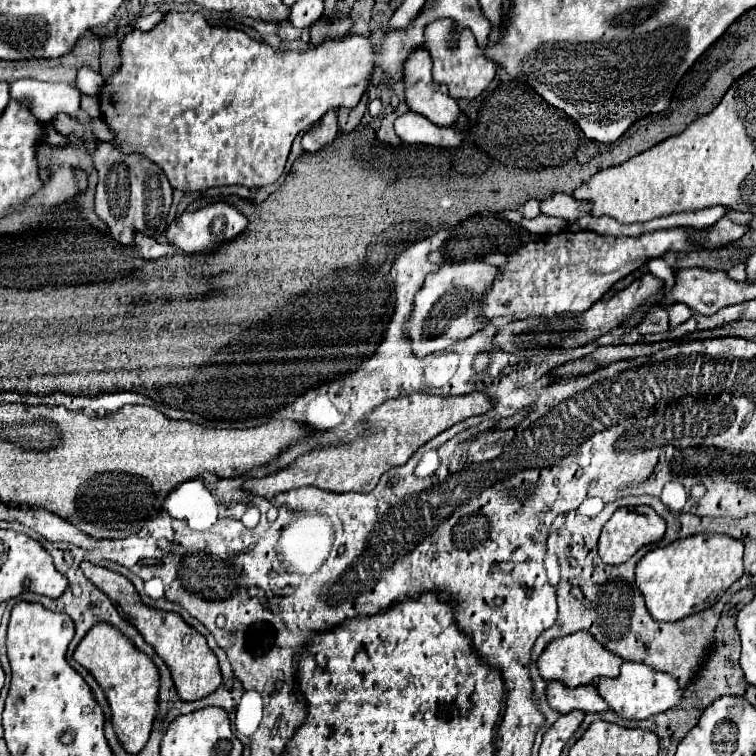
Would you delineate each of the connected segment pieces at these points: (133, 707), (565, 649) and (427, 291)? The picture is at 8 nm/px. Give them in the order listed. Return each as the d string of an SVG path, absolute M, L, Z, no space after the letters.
M106 621L94 625L74 651L74 659L86 667L96 681L102 685L110 709L114 731L126 751L138 753L150 739L150 731L160 707L160 673L158 667L146 653L138 651L136 645L114 625Z
M578 631L574 635L566 635L562 639L550 641L550 645L546 645L546 649L536 661L538 673L546 681L558 679L570 687L594 683L596 677L618 677L620 665L622 659L614 657L614 653L610 653L608 649L602 649L602 645L598 645L598 641L594 641L594 637L590 637L590 633L586 631Z
M484 261L442 265L438 273L428 275L414 299L414 313L410 317L410 325L406 325L406 333L414 343L414 353L428 355L434 351L444 351L448 349L448 345L470 337L472 333L490 325L488 319L482 319L480 309L488 291L494 285L496 275L498 269Z

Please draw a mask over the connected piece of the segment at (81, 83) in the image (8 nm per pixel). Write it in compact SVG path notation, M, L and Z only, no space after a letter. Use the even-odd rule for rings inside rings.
M82 67L78 71L78 79L76 79L78 89L82 89L82 93L86 95L98 95L102 85L104 85L104 77L96 71L92 71L90 67Z

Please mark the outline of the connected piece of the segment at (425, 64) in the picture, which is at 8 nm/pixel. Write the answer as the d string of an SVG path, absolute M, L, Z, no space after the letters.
M424 47L414 49L404 61L404 97L410 111L430 119L434 125L448 127L458 119L460 107L444 85L432 81L432 59Z

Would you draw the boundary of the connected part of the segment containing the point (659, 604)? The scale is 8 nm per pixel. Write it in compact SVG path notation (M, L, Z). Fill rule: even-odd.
M700 533L676 539L666 547L648 551L636 563L636 587L654 621L678 621L714 605L722 593L742 577L742 551L738 539L720 533Z

